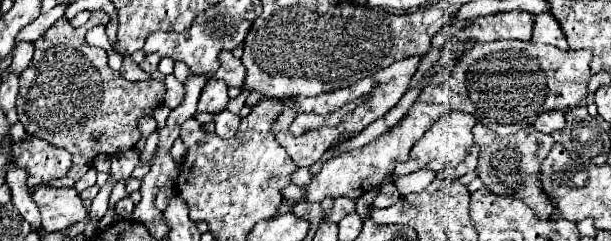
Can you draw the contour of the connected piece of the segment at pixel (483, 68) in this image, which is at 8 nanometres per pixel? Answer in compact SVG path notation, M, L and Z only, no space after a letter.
M521 40L477 42L453 64L449 74L447 68L439 68L431 76L409 112L391 130L363 148L339 152L331 160L323 162L323 168L307 186L307 200L321 202L325 196L359 198L365 192L377 188L385 176L393 172L397 162L405 162L409 158L413 144L423 136L431 122L447 112L457 110L473 114L499 136L509 136L523 126L533 124L541 112L569 112L579 104L583 106L589 98L587 84L591 80L591 58L593 54L589 54L589 50L563 52L555 46Z

